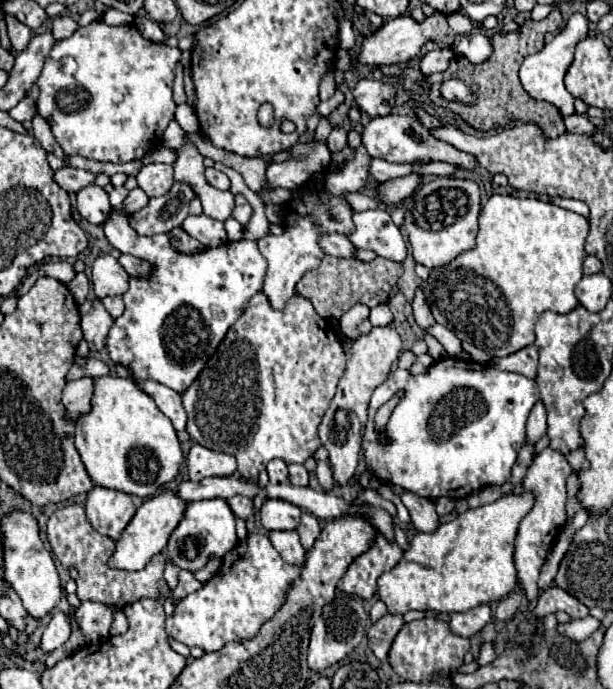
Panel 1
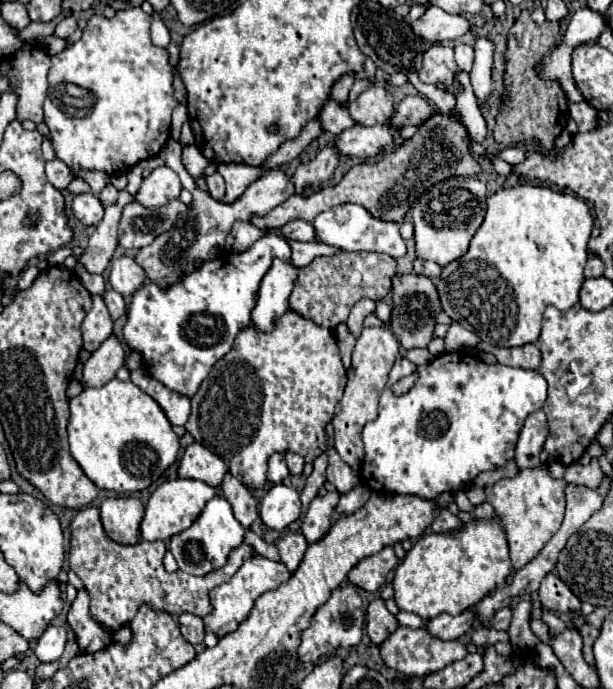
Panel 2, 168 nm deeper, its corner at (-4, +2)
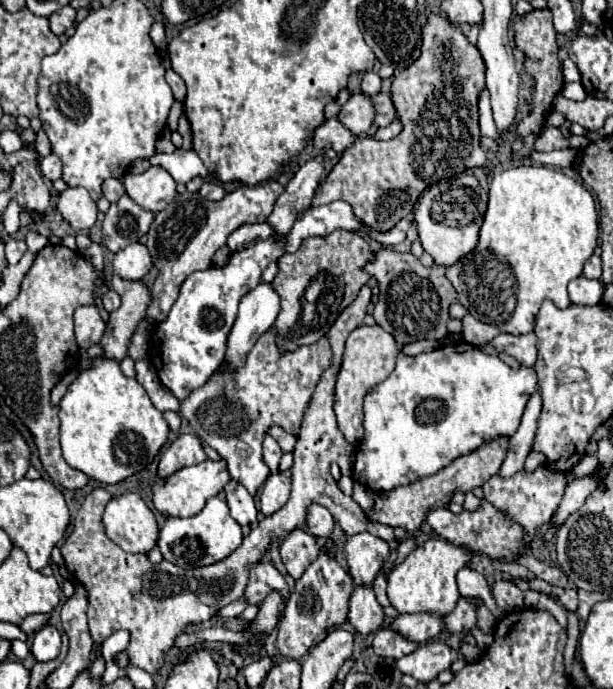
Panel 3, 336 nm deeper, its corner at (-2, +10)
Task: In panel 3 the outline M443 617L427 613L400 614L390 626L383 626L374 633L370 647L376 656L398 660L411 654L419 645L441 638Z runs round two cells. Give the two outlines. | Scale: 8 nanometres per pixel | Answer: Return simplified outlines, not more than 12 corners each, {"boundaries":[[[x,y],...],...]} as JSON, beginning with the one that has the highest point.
{"boundaries":[[[400,614],[389,628],[424,645],[441,638],[443,617]],[[385,625],[374,633],[376,656],[398,660],[419,644]]]}

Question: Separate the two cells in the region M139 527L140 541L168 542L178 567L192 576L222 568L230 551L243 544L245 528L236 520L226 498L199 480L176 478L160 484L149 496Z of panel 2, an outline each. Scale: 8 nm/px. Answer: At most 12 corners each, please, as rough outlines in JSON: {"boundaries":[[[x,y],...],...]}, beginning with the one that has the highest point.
{"boundaries":[[[199,480],[160,484],[145,505],[140,541],[190,528],[219,490]],[[218,491],[167,550],[204,576],[243,544],[244,526]]]}

